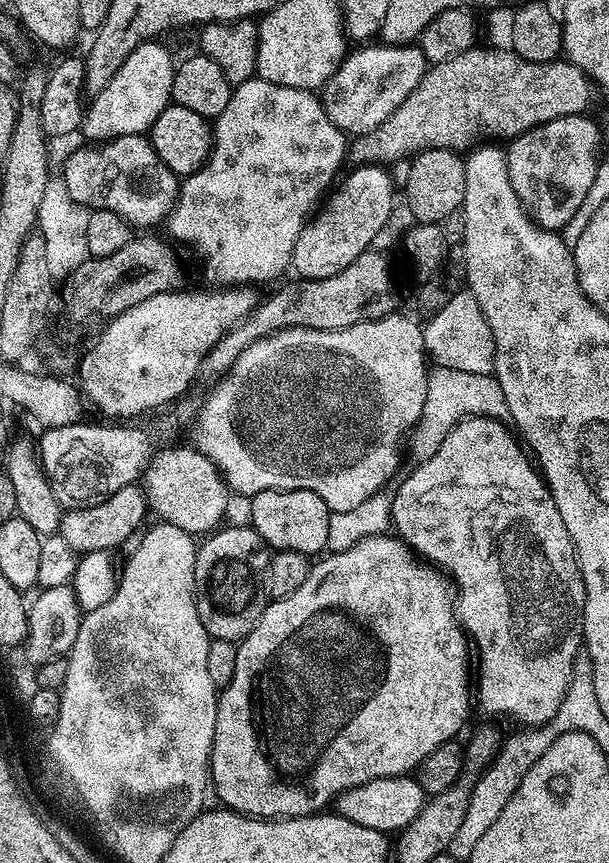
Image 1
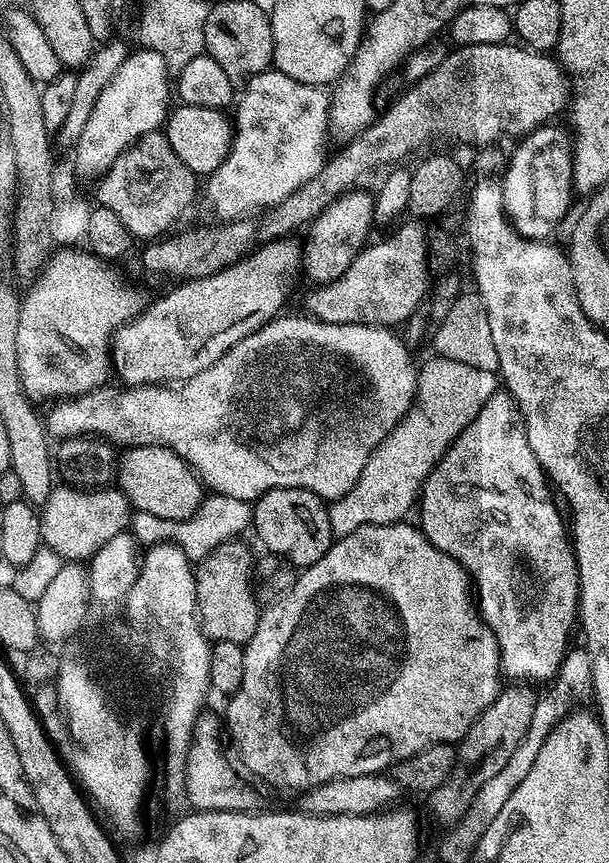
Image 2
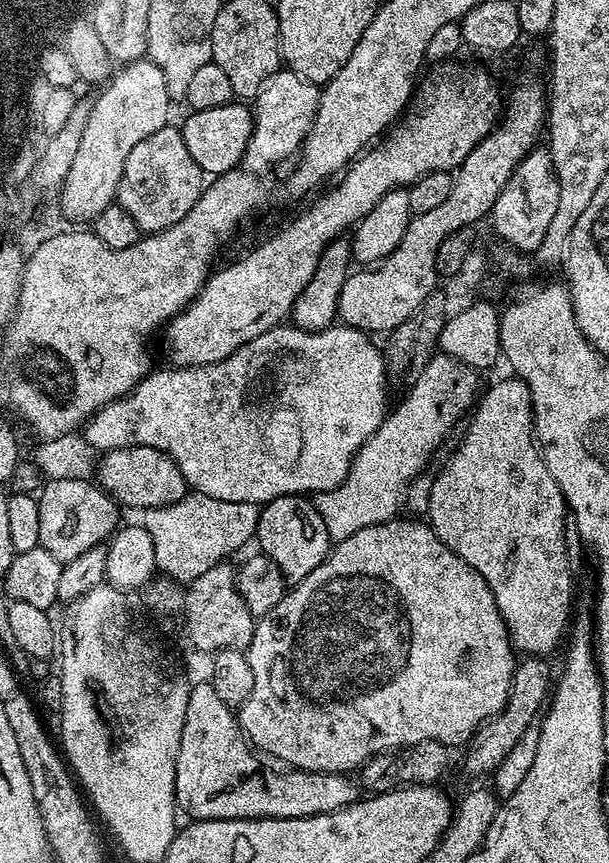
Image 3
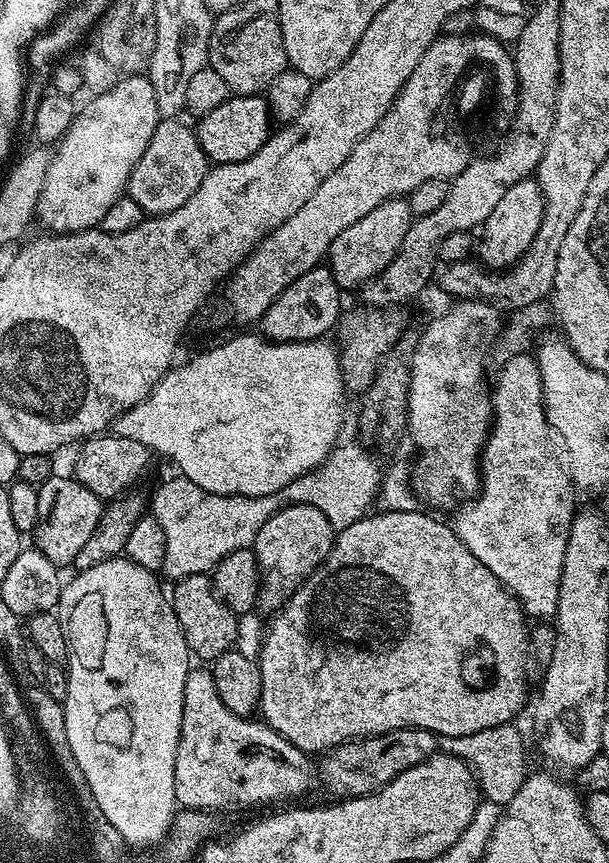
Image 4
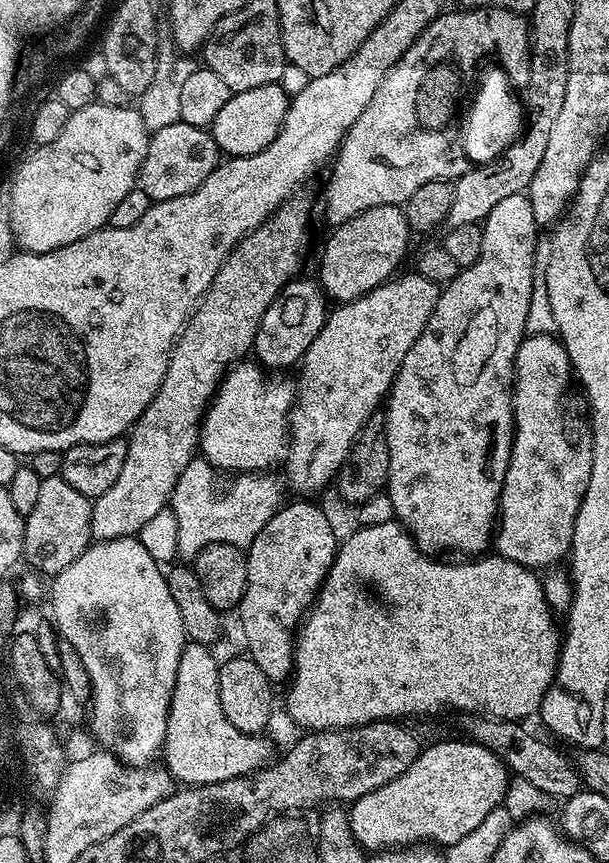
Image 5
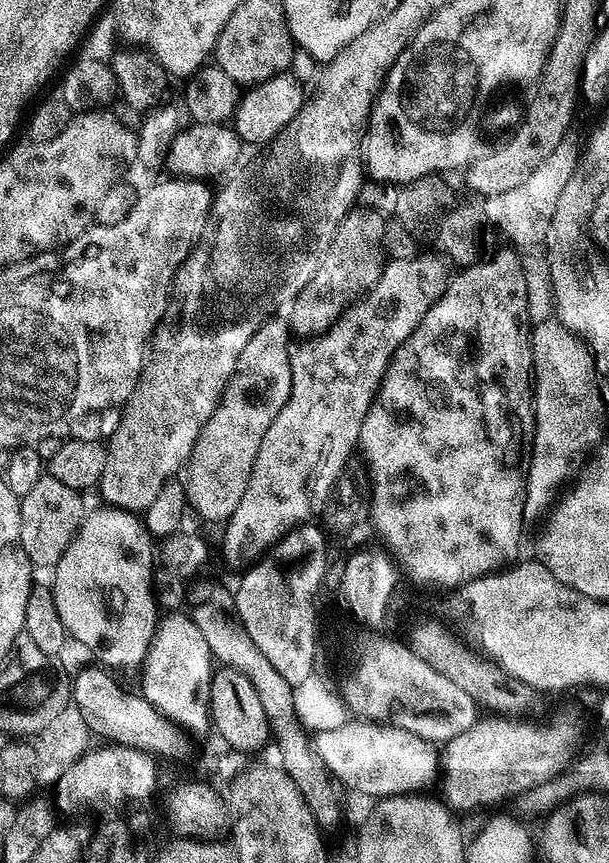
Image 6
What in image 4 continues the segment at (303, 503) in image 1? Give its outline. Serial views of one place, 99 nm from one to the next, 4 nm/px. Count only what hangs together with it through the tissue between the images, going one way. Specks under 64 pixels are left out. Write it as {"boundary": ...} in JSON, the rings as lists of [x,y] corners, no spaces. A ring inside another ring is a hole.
{"boundary":[[[288,504],[278,509],[266,522],[266,526],[258,530],[254,545],[260,567],[259,611],[267,614],[279,612],[304,583],[304,579],[323,564],[330,554],[333,539],[334,530],[330,522],[326,522],[326,514],[322,514],[322,510],[314,510],[314,506],[305,504]]]}

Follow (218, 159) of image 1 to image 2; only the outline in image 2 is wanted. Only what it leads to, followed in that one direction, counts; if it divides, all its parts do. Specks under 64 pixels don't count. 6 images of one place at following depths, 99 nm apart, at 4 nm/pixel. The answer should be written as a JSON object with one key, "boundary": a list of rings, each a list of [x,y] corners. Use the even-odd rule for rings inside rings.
{"boundary":[[[269,70],[251,76],[243,85],[244,93],[239,93],[235,101],[234,131],[232,145],[218,170],[206,178],[202,196],[208,199],[212,212],[220,222],[233,222],[256,218],[269,209],[281,204],[290,194],[321,172],[330,159],[328,152],[328,132],[330,133],[330,96],[323,87],[303,84],[286,74]]]}

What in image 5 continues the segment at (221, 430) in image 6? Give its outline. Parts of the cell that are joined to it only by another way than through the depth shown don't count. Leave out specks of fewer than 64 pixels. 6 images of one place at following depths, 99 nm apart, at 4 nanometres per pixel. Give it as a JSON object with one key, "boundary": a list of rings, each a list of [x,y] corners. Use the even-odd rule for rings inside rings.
{"boundary":[[[297,278],[289,282],[276,301],[262,314],[260,325],[256,331],[254,356],[265,369],[284,370],[299,365],[304,359],[306,350],[314,338],[318,338],[318,330],[322,330],[326,319],[326,296],[315,279]]]}

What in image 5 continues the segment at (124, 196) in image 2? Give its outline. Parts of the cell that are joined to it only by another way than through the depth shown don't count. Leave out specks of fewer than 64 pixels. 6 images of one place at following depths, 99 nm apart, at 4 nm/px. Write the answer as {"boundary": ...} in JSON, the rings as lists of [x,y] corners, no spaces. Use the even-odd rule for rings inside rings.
{"boundary":[[[181,123],[162,126],[162,130],[153,132],[148,137],[148,149],[146,158],[142,158],[138,186],[152,202],[190,194],[202,186],[202,182],[221,160],[221,150],[208,128]]]}

